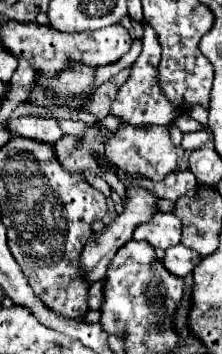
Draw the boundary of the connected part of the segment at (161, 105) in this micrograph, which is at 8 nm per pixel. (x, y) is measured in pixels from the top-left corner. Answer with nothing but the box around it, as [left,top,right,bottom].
[110,27,182,125]

